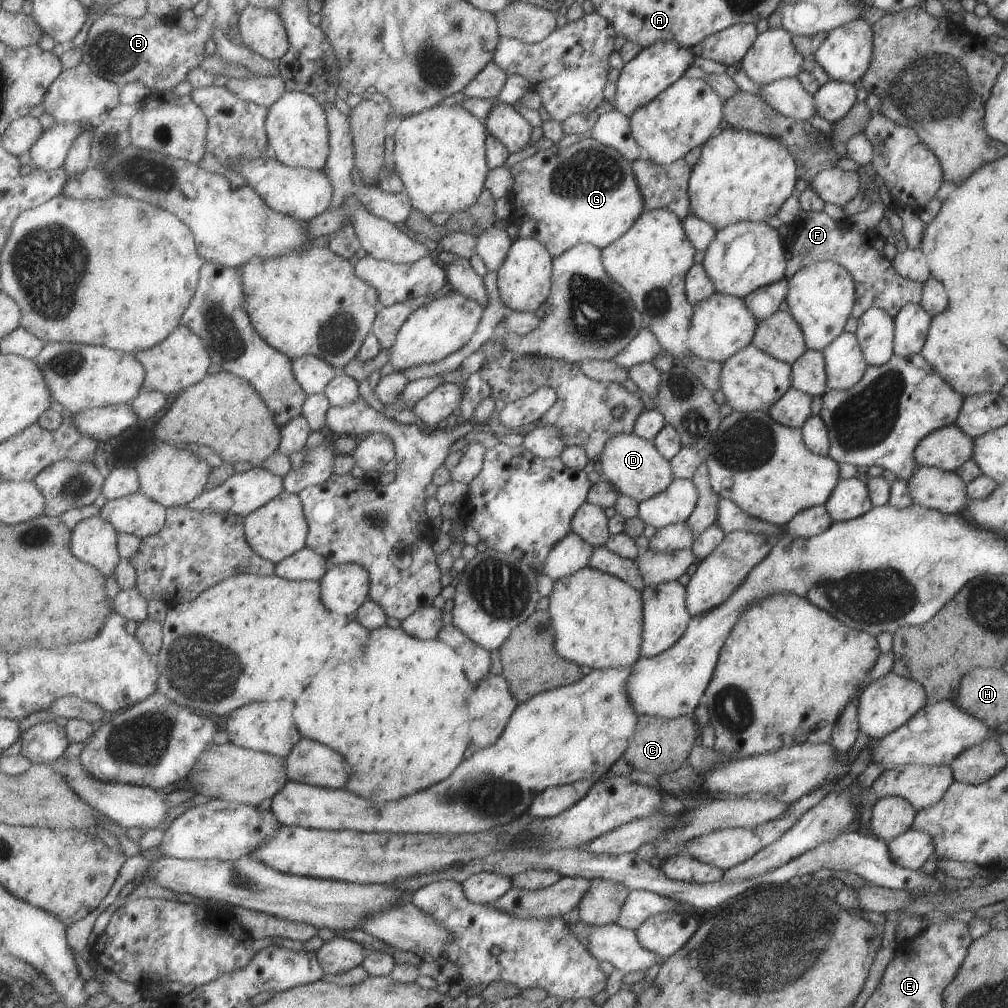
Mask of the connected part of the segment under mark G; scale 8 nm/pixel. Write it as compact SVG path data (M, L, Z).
M589 135L568 147L553 145L550 149L539 149L532 157L513 165L511 171L515 182L510 198L513 209L508 222L521 227L521 238L542 242L554 259L579 243L592 244L601 251L626 233L644 210L632 162Z

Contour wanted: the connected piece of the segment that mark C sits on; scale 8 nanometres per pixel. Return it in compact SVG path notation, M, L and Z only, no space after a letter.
M650 714L638 715L634 736L622 756L633 769L651 773L656 777L679 768L698 739L698 726L690 716L666 719Z

